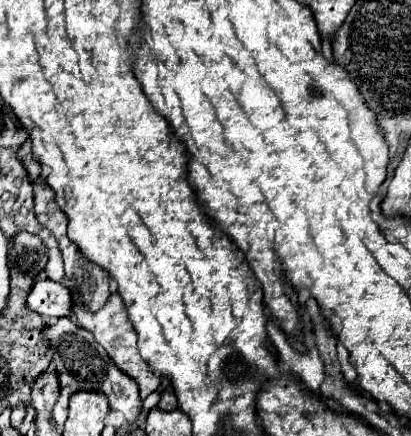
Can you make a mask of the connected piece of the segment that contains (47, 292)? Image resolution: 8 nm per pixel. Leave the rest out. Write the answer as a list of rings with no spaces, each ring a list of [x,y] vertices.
[[[38,279],[28,293],[28,307],[44,317],[68,317],[72,311],[70,289],[50,279]]]

